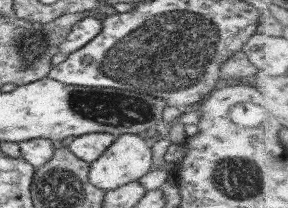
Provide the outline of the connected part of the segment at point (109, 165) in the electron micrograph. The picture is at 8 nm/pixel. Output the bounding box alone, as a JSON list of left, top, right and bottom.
[88,134,153,192]

